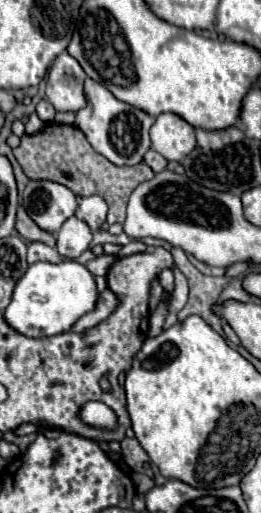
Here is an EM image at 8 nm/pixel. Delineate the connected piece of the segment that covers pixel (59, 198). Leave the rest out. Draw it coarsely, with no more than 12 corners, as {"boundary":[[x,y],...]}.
{"boundary":[[31,180],[23,208],[55,234],[75,214],[63,184]]}

